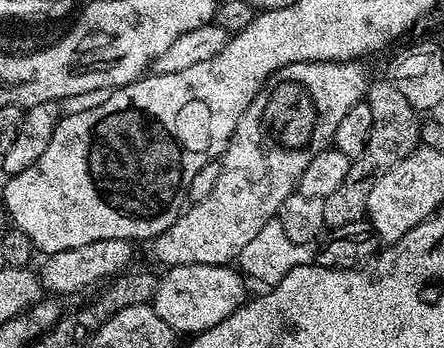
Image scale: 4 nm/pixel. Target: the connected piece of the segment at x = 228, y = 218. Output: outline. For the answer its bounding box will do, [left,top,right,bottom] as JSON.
[151,61,371,268]

